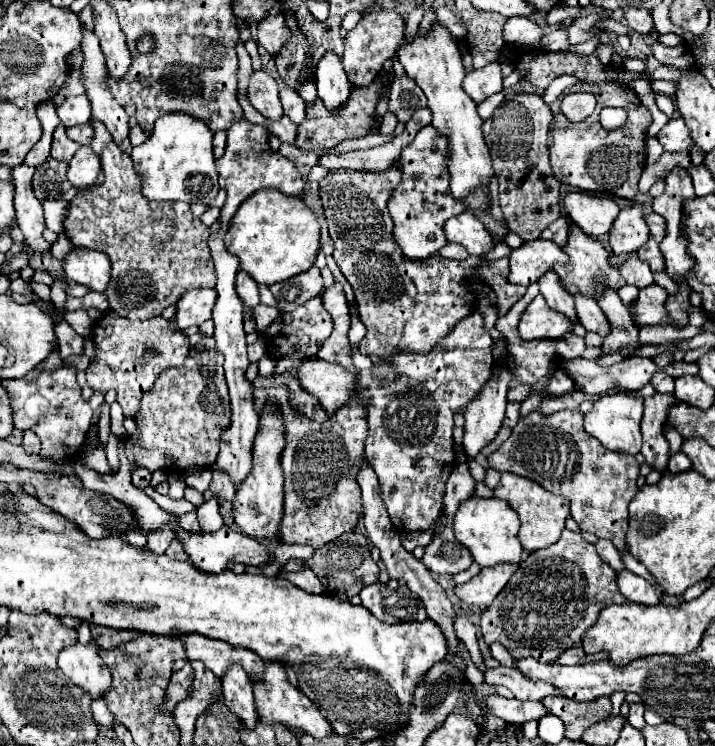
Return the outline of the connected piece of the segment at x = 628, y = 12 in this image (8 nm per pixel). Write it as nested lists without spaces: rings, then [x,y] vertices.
[[[624,8],[624,20],[638,34],[654,30],[652,28],[652,16],[644,8]]]

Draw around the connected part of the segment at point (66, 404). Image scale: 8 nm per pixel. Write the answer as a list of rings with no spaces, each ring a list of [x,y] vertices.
[[[60,368],[54,372],[32,370],[16,380],[2,380],[2,386],[10,394],[10,406],[14,410],[14,426],[20,430],[34,430],[42,442],[42,456],[64,460],[64,456],[76,456],[90,430],[92,408],[80,396],[74,368]]]

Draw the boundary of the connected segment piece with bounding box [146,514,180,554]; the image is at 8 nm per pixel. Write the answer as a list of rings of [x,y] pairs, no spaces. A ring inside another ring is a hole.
[[[170,514],[168,528],[160,528],[156,532],[148,532],[148,544],[146,544],[146,548],[152,550],[152,552],[156,552],[156,554],[164,554],[166,548],[170,546],[170,542],[176,538],[174,536],[176,532],[172,532],[172,524],[178,524],[178,520],[180,518],[176,514]]]

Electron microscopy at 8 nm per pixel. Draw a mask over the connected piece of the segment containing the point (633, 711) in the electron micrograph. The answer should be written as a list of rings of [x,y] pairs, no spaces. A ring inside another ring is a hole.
[[[630,704],[630,714],[628,714],[628,722],[634,726],[634,728],[638,728],[638,730],[642,730],[644,728],[644,704]]]

